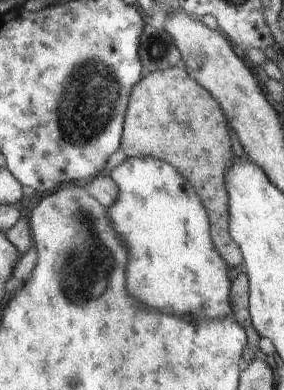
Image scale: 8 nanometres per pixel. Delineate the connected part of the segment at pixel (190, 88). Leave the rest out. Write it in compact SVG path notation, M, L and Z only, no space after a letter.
M181 66L151 72L143 77L140 86L132 89L123 124L123 145L127 157L156 157L171 163L199 194L211 217L212 242L220 256L237 269L242 268L243 253L231 237L230 195L227 193L227 174L233 164L232 142L228 124L219 102Z

